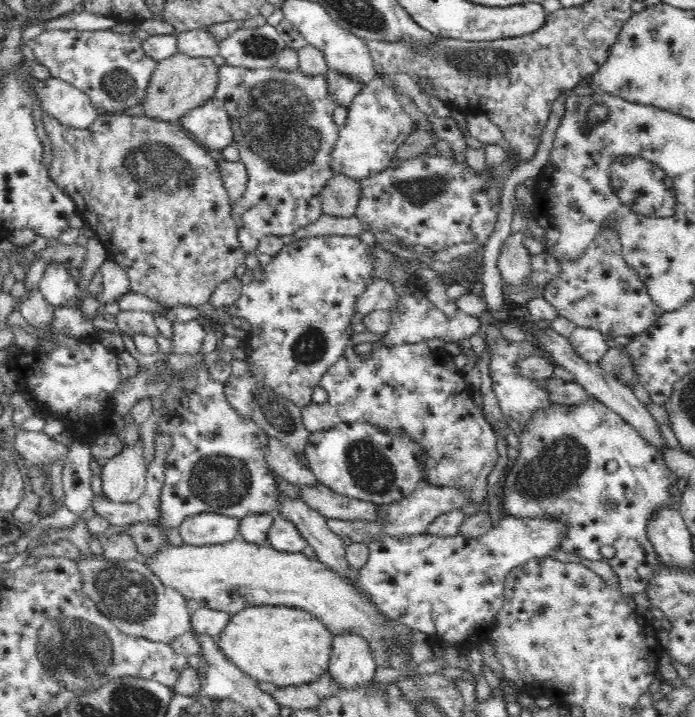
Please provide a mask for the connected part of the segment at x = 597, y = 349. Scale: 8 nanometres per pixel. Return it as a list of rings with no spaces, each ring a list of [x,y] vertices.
[[[576,327],[567,337],[573,352],[586,363],[598,363],[608,350],[607,339],[594,328]]]

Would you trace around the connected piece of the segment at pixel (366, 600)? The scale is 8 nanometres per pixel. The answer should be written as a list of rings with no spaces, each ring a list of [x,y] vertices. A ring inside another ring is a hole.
[[[234,539],[227,543],[218,543],[218,544],[203,544],[203,545],[193,545],[188,543],[180,544],[180,546],[174,546],[174,544],[164,543],[160,545],[151,555],[141,558],[139,554],[139,560],[142,561],[143,566],[147,568],[160,582],[167,586],[168,588],[173,588],[176,592],[179,592],[187,600],[192,607],[208,607],[212,610],[226,612],[229,615],[234,614],[235,612],[240,612],[240,609],[251,607],[252,605],[256,606],[280,606],[280,607],[292,607],[299,608],[300,610],[311,614],[314,618],[320,620],[322,624],[328,629],[328,632],[333,636],[340,636],[340,634],[355,634],[366,640],[366,645],[372,653],[373,662],[376,663],[377,668],[392,668],[392,666],[399,665],[396,658],[397,649],[400,649],[401,656],[411,655],[412,648],[414,648],[414,642],[408,640],[408,638],[402,638],[394,625],[396,622],[392,620],[388,615],[385,615],[374,605],[374,601],[369,597],[369,595],[362,591],[358,585],[352,583],[350,577],[344,577],[342,573],[334,571],[332,567],[328,567],[327,564],[324,564],[320,559],[311,560],[306,557],[302,551],[300,552],[280,552],[275,548],[272,548],[270,545],[256,544],[252,541],[244,541],[242,539]]]

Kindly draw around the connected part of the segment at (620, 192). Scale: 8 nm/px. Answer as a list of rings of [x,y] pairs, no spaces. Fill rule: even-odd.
[[[618,155],[613,157],[607,172],[609,187],[617,199],[628,208],[629,212],[647,217],[663,217],[673,215],[675,192],[672,179],[668,178],[658,166],[640,156]]]

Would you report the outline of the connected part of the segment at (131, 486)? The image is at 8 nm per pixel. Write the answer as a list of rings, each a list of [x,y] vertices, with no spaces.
[[[138,440],[132,446],[125,446],[122,452],[108,459],[101,469],[103,495],[114,503],[128,504],[139,501],[145,489],[147,478],[146,462],[144,461],[144,442]]]

